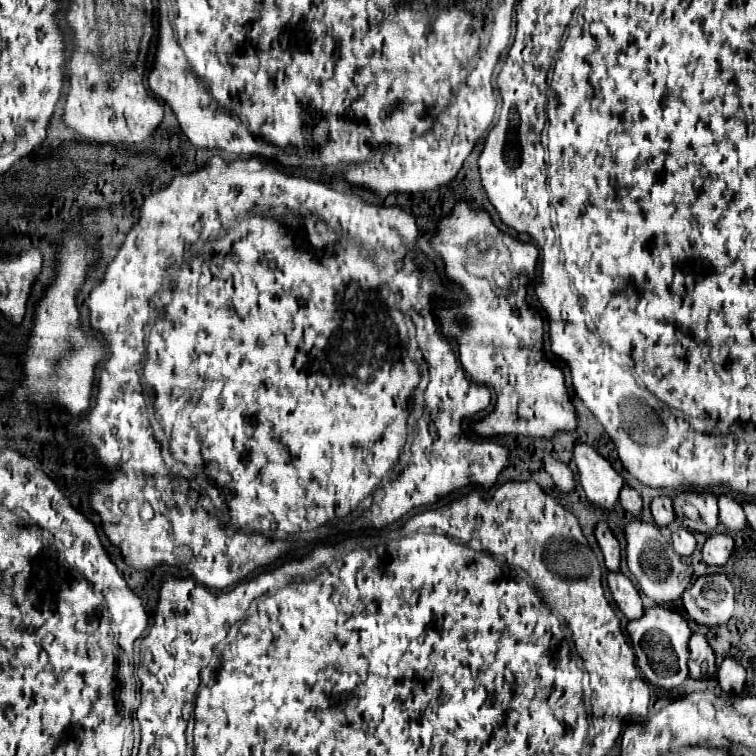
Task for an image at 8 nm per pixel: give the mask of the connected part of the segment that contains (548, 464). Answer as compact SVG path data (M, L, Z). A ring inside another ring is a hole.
M544 456L542 458L542 464L546 468L546 472L552 476L554 484L564 490L564 492L570 492L574 490L574 474L570 472L570 468L564 464L564 462L558 462L556 458L552 456Z

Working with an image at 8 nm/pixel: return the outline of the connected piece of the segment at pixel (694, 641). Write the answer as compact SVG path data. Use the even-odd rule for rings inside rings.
M692 632L688 640L688 674L690 678L704 678L716 672L714 664L714 652L706 638L700 632Z

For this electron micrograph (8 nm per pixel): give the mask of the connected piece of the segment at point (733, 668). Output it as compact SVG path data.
M724 658L718 666L718 684L724 692L742 692L746 682L746 670L734 658Z

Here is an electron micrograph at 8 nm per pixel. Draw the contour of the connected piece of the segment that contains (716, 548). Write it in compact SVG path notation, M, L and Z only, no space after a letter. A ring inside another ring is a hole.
M712 534L704 546L702 556L708 564L724 564L734 552L734 540L728 534Z

